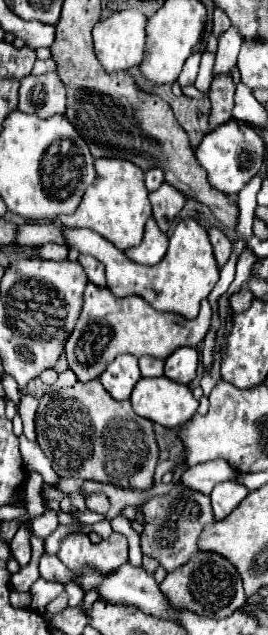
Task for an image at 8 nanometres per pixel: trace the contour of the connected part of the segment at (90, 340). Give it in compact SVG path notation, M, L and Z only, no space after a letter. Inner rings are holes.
M88 282L84 290L84 306L80 318L64 346L68 368L76 374L78 382L86 382L98 378L102 370L106 370L106 366L124 352L136 358L168 358L170 352L182 346L198 346L210 328L210 316L212 310L208 300L202 302L200 314L194 320L186 320L178 314L158 312L138 296L116 298L108 288L98 288Z

